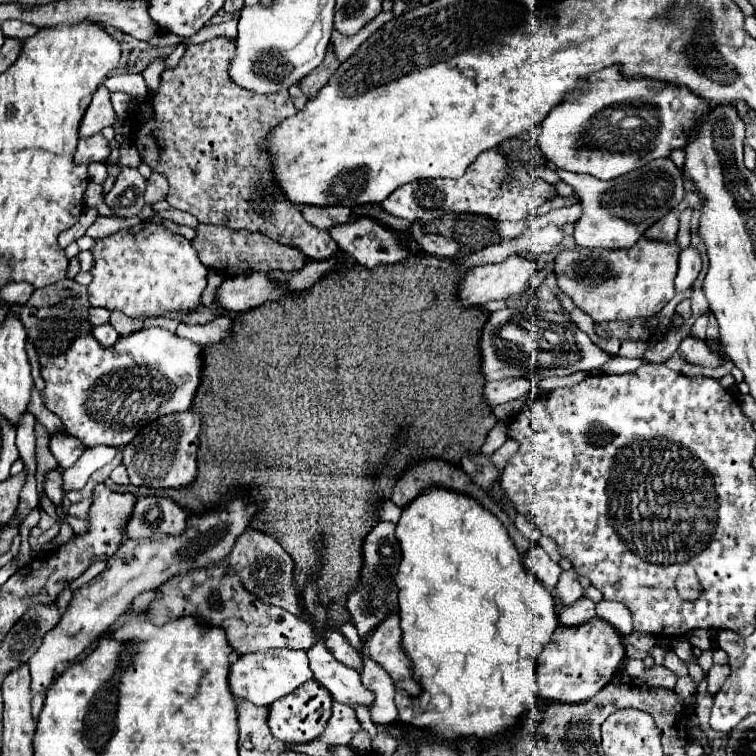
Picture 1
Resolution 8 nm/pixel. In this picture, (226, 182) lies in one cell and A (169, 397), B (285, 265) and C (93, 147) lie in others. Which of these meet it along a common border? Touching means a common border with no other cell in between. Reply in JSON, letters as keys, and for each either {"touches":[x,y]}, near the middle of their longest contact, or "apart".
{"A":"apart","B":{"touches":[260,233]},"C":"apart"}

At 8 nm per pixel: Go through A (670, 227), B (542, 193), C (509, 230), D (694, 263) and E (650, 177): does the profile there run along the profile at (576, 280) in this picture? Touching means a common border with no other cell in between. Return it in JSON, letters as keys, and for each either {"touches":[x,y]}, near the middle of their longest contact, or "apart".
{"A":{"touches":[658,240]},"B":"apart","C":"apart","D":{"touches":[676,272]},"E":{"touches":[609,249]}}

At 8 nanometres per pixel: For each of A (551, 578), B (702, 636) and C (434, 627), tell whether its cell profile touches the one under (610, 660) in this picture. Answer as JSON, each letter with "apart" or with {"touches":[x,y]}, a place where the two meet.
{"A":"apart","B":"apart","C":{"touches":[537,663]}}

